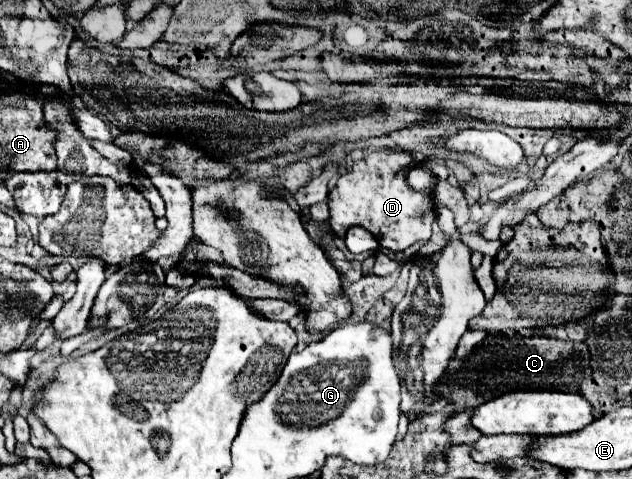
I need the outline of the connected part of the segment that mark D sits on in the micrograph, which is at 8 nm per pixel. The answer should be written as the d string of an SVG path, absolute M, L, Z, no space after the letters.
M378 151L368 155L362 161L356 161L352 171L348 171L346 175L340 175L336 187L330 191L332 229L344 235L348 227L360 225L370 233L374 233L382 247L392 251L404 251L418 241L428 241L432 235L434 207L430 205L426 193L414 191L406 185L406 175L416 165L424 165L434 175L438 175L438 179L448 177L448 169L442 161L426 159L422 163L414 163L412 157L408 157L402 151L396 151L396 153Z

